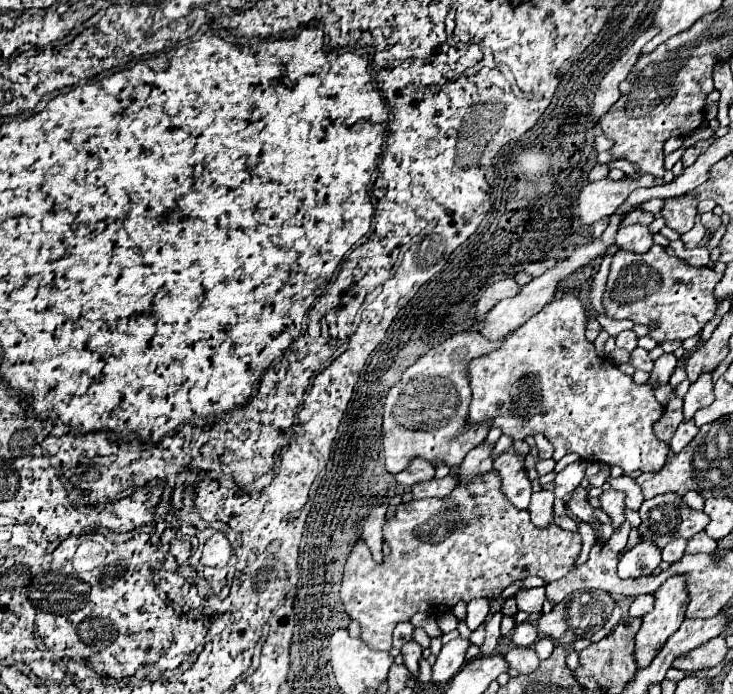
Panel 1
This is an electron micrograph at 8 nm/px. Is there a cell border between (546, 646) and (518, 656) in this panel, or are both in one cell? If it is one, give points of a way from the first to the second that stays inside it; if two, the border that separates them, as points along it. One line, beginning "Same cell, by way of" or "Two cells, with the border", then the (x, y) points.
Two cells, with the border (533, 647), (541, 661)

